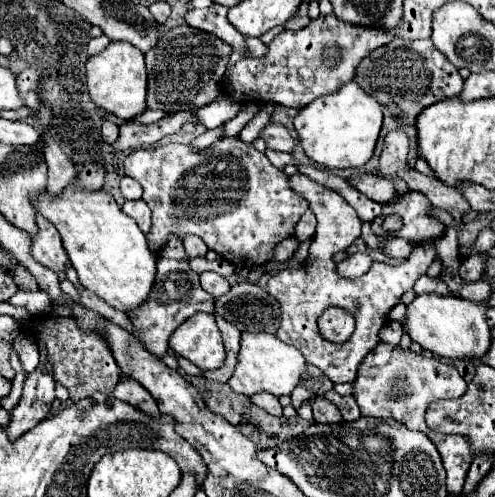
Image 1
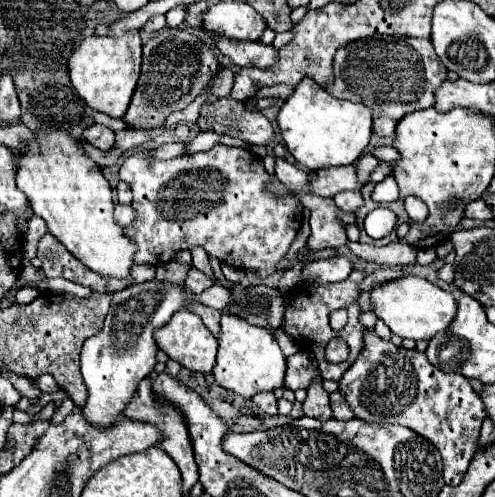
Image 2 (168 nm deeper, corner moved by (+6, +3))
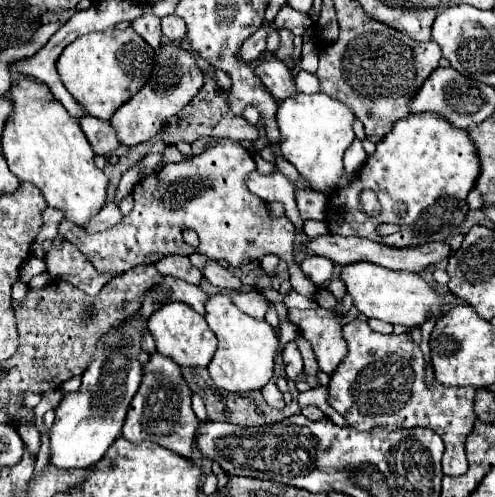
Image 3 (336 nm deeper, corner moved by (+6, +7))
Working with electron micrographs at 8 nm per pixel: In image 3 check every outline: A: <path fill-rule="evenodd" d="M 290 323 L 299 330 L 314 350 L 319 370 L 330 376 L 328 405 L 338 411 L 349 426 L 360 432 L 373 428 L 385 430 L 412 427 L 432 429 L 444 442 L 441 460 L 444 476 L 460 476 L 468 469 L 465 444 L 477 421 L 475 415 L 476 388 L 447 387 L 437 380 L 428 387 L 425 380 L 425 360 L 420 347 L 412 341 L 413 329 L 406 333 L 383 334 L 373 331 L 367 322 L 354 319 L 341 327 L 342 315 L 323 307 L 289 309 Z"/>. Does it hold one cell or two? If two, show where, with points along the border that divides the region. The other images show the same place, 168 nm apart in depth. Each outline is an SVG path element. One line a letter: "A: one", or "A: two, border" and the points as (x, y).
A: two, border (343, 328), (342, 335), (347, 353), (330, 375)

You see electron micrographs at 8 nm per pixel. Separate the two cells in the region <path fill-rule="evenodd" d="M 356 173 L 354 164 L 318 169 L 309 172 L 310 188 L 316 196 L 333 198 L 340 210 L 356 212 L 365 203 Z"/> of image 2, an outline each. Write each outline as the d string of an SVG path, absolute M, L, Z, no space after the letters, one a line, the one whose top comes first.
M354 164L328 167L309 172L310 188L316 196L334 198L342 191L361 192Z
M342 191L333 198L336 206L342 211L356 212L359 207L364 206L364 198L361 192Z

